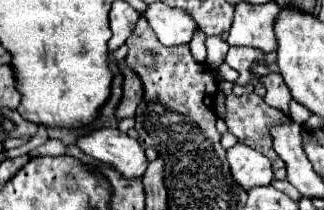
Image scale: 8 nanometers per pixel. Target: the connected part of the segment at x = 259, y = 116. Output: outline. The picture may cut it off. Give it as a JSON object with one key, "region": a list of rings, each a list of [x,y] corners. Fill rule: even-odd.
{"region":[[[254,92],[252,94],[244,94],[244,96],[226,96],[226,126],[228,126],[228,132],[232,132],[240,144],[246,144],[258,152],[262,152],[270,162],[272,162],[272,168],[274,168],[274,178],[276,180],[284,180],[286,178],[286,166],[282,162],[282,158],[274,152],[272,148],[272,140],[270,140],[270,128],[274,128],[274,124],[286,124],[290,122],[290,116],[284,114],[284,112],[278,112],[278,108],[270,108],[260,96],[256,96]]]}

